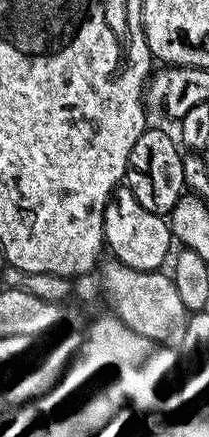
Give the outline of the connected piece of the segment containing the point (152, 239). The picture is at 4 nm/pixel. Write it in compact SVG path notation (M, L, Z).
M126 188L116 189L115 193L111 195L111 201L108 202L103 213L103 236L106 249L112 250L115 253L112 255L118 261L124 262L125 265L134 270L159 270L162 267L162 262L167 258L167 253L169 253L168 258L172 253L173 239L168 219L141 208L141 204L137 204L137 196L133 196L133 192Z

